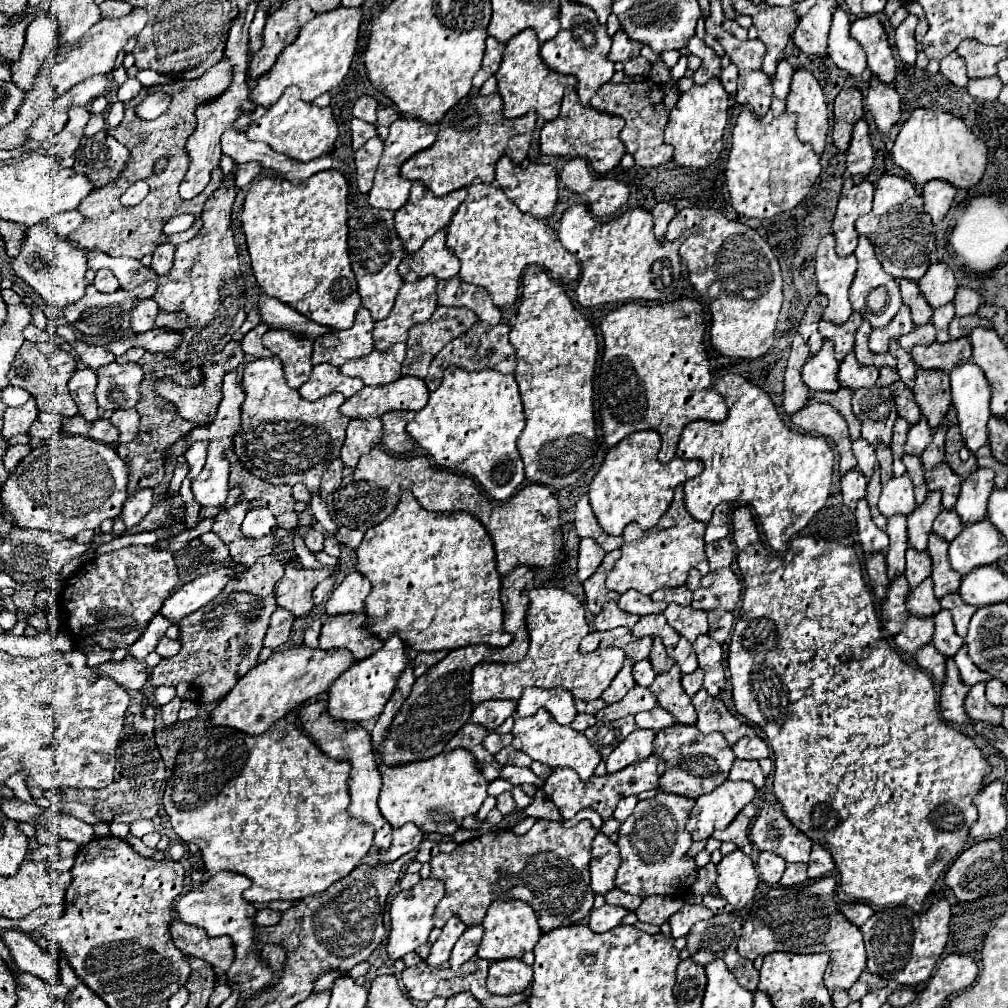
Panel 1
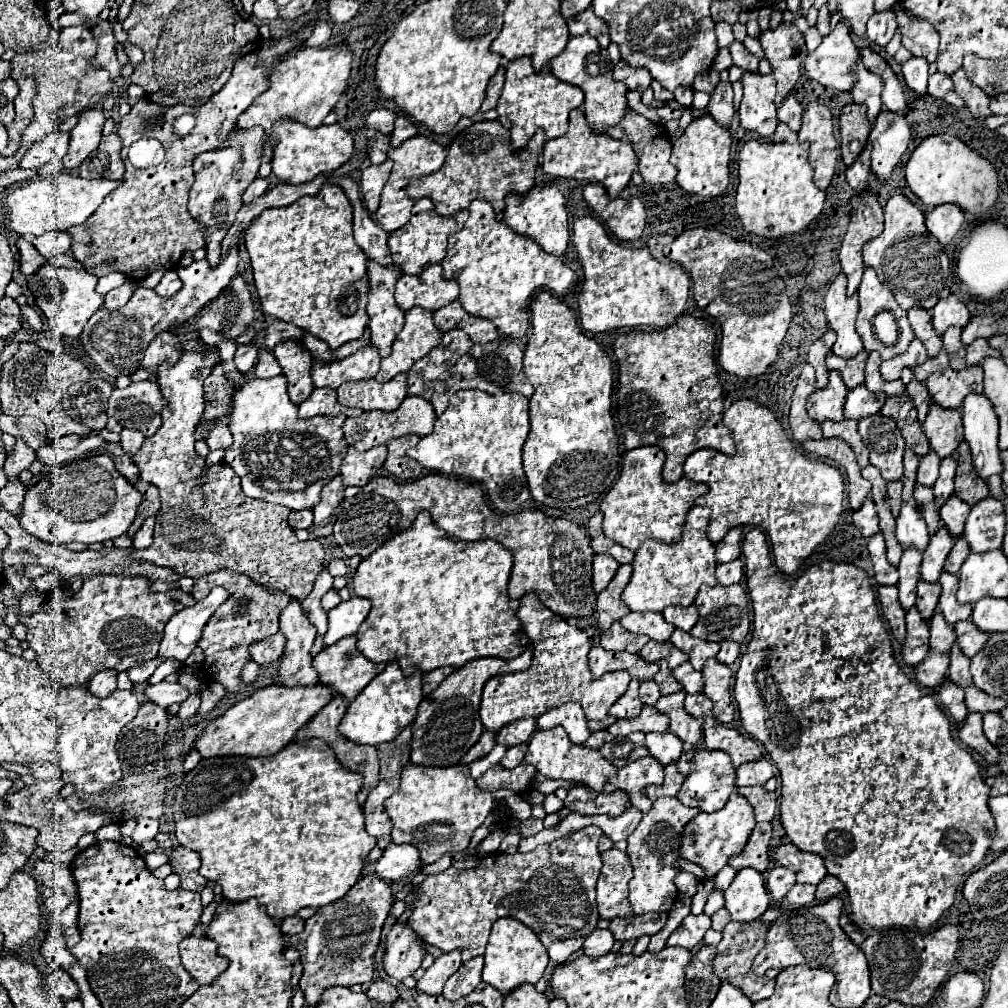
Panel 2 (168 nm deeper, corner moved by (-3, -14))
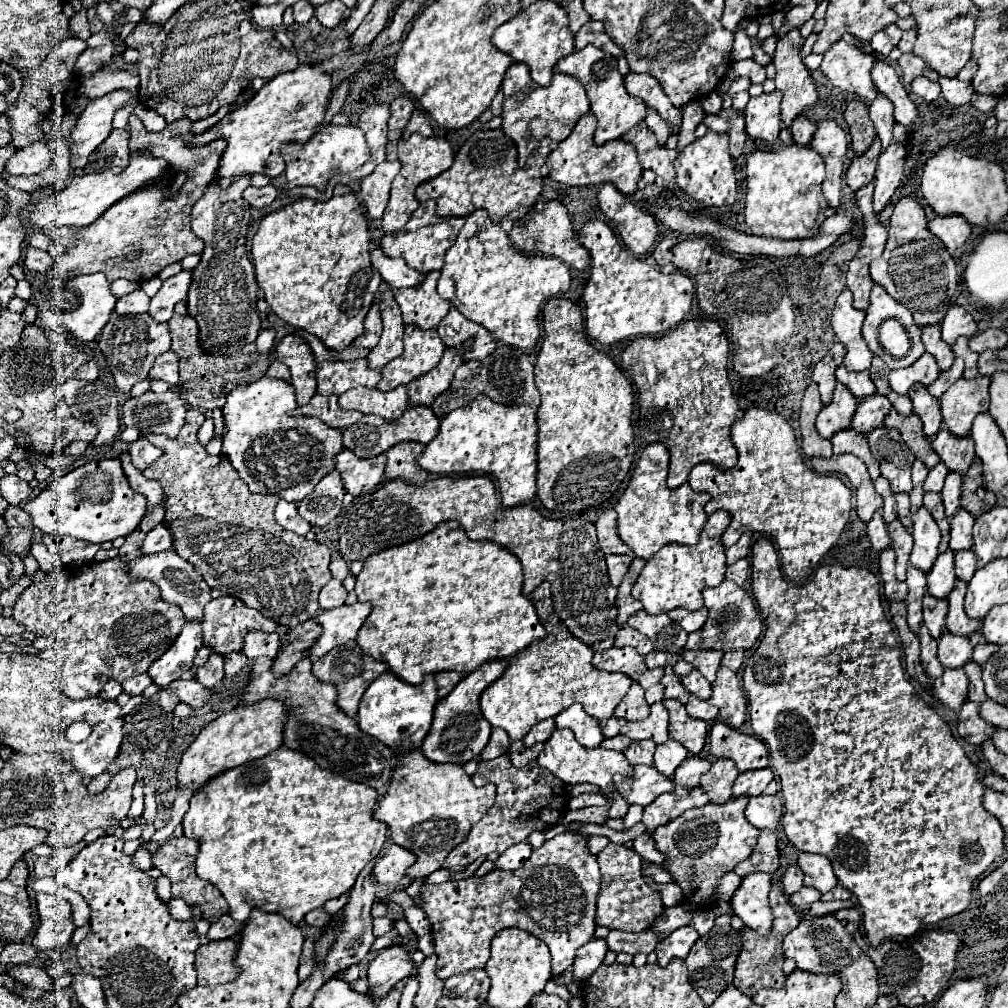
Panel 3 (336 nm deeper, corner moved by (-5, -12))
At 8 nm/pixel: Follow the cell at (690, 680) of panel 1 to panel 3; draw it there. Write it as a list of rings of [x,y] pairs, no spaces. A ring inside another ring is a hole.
[[[690,696],[688,704],[686,704],[686,710],[692,718],[700,718],[700,720],[706,720],[706,722],[714,722],[718,718],[718,708],[714,708],[712,704],[708,704],[706,700],[700,700],[698,696]]]

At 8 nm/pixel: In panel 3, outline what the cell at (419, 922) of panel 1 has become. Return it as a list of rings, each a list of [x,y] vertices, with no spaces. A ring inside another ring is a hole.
[[[402,944],[386,946],[378,952],[368,968],[368,982],[372,984],[372,998],[386,996],[400,980],[408,978],[414,972],[414,962],[410,950]]]

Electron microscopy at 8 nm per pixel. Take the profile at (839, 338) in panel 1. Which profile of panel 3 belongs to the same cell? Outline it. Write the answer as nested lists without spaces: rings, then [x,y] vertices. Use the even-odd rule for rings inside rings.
[[[838,366],[836,368],[836,380],[842,382],[856,398],[862,398],[862,396],[870,396],[874,394],[874,382],[870,380],[868,376],[868,370],[862,370],[862,372],[848,372],[844,366]]]

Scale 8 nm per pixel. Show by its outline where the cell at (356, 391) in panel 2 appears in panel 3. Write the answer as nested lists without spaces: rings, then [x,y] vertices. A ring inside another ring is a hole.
[[[356,386],[338,396],[338,404],[342,410],[360,410],[364,414],[378,414],[384,420],[396,420],[408,408],[408,396],[406,386],[396,386],[388,392]]]

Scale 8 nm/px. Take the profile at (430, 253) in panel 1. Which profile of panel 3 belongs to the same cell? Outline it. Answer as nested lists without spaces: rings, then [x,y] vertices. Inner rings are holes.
[[[434,270],[434,272],[428,272],[418,286],[400,288],[394,292],[396,302],[402,310],[404,324],[416,324],[428,330],[428,328],[436,328],[438,322],[446,316],[452,304],[438,296],[436,292],[438,278],[440,278],[440,272]]]

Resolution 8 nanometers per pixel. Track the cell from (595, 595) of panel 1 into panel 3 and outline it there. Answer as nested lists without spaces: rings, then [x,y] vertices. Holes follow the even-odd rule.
[[[634,558],[632,564],[630,564],[630,568],[628,568],[628,572],[626,572],[626,576],[624,576],[624,580],[622,580],[622,584],[618,586],[618,596],[616,596],[618,626],[624,626],[626,620],[628,620],[634,612],[642,610],[642,604],[630,596],[630,590],[632,590],[632,586],[634,586],[634,580],[638,578],[638,572],[640,572],[642,566],[644,566],[644,560],[642,560],[642,558]]]

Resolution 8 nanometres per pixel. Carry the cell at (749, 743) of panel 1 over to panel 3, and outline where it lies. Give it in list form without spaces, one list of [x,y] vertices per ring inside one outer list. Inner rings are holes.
[[[770,768],[742,772],[742,774],[738,774],[738,778],[734,782],[734,796],[740,796],[740,794],[744,794],[744,796],[762,794],[772,778],[774,778],[774,774],[772,774]]]

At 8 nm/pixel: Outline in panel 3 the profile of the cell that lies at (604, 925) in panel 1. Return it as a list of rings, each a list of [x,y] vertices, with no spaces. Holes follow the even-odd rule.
[[[592,938],[588,944],[578,948],[574,960],[574,978],[578,982],[586,980],[586,976],[590,976],[602,964],[606,952],[608,952],[608,944],[604,938]]]

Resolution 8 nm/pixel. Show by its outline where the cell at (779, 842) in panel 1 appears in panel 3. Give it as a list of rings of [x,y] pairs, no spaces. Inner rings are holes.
[[[800,852],[798,866],[804,872],[804,886],[812,886],[824,894],[838,884],[838,878],[832,872],[832,864],[826,856]]]

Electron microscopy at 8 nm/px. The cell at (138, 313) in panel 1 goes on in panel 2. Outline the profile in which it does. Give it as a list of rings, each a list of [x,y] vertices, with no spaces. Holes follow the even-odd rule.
[[[170,332],[158,334],[144,354],[142,368],[154,372],[162,362],[176,362],[176,358],[180,358],[180,354],[176,354],[176,342],[178,338]]]

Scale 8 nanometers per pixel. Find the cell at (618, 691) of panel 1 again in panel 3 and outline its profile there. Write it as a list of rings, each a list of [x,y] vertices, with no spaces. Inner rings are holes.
[[[632,682],[628,694],[614,710],[614,716],[624,720],[644,720],[650,714],[650,706],[644,700],[644,688],[638,682]]]

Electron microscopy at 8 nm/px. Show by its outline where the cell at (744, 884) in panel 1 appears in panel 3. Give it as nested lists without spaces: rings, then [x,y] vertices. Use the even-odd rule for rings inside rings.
[[[752,872],[742,878],[740,888],[732,896],[732,908],[746,926],[758,934],[770,932],[772,910],[768,904],[768,892],[772,888],[772,876],[764,872]]]

